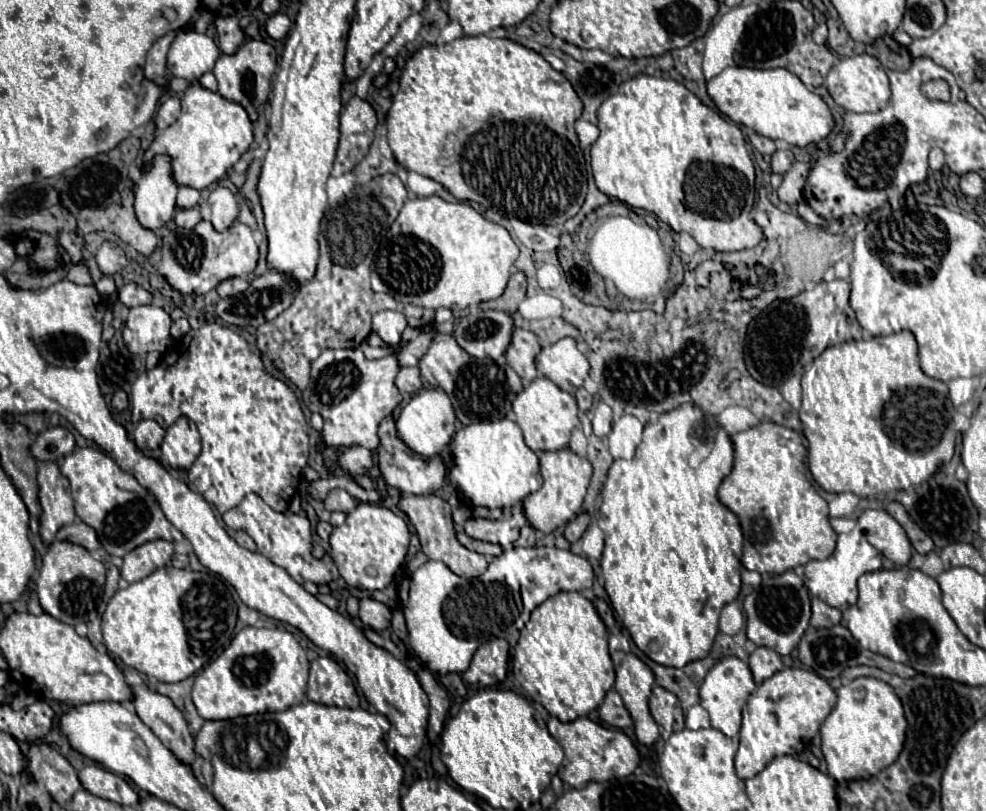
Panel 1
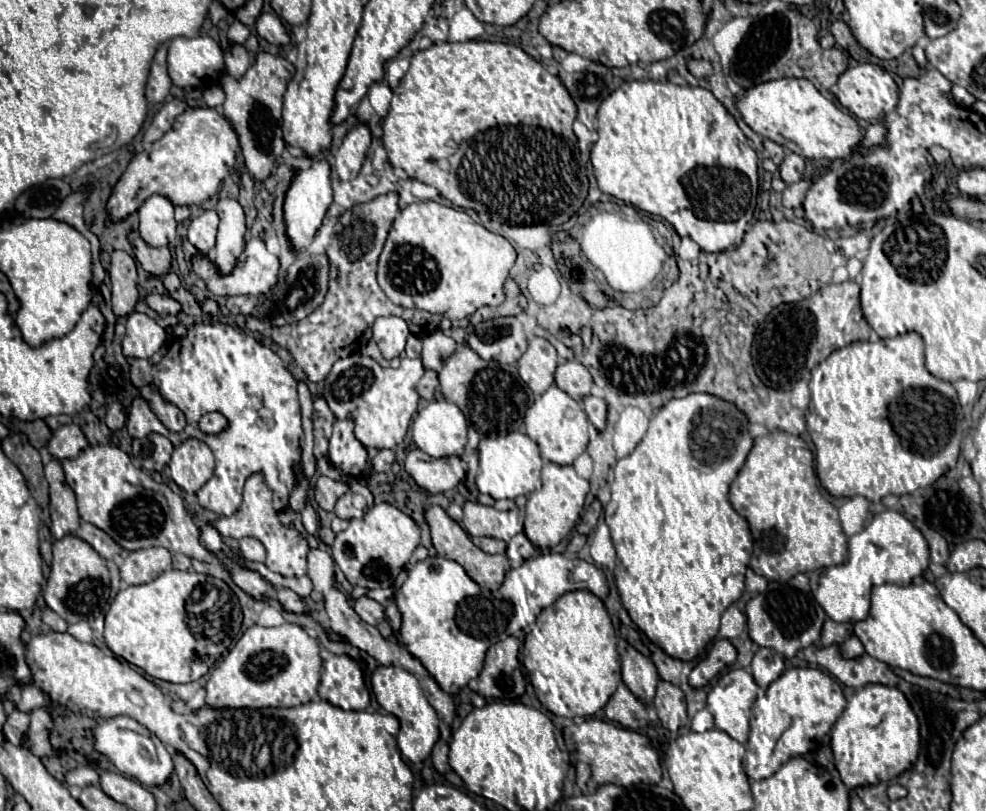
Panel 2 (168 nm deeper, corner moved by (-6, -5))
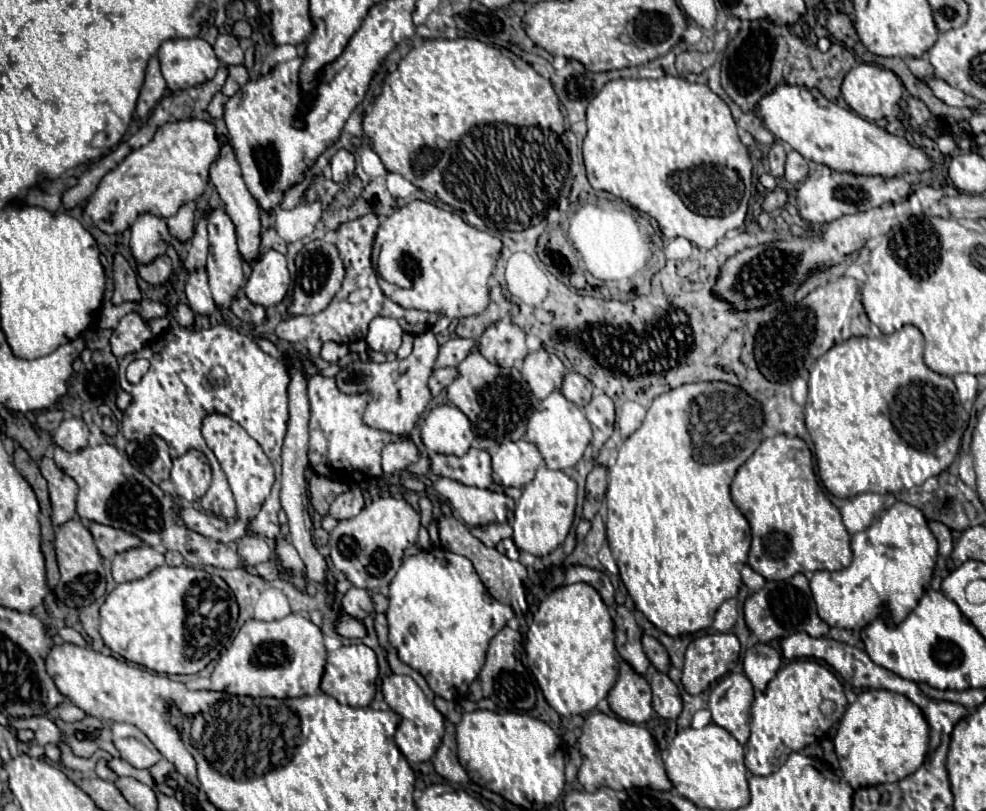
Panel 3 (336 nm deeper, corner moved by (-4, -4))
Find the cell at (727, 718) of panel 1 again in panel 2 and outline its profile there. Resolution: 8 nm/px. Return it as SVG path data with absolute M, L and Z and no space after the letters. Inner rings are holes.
M729 669L719 675L707 695L707 709L715 717L715 727L739 743L747 743L751 707L757 699L757 683L745 669Z

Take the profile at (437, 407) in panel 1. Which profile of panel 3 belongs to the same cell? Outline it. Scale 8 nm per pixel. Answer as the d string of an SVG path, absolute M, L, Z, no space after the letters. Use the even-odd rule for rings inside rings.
M437 406L421 420L421 440L431 452L463 456L473 438L469 418L455 406Z

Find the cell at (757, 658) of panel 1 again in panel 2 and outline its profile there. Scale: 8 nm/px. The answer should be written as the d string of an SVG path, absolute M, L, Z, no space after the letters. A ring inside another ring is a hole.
M761 647L751 663L751 673L757 681L757 685L765 691L781 673L785 671L785 661L779 653Z

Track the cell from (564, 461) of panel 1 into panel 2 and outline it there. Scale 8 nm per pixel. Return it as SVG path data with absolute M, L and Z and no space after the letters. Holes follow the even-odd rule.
M557 463L543 465L541 481L543 481L543 487L539 491L533 491L527 499L525 535L537 547L555 547L563 537L567 537L573 531L581 515L585 495L589 493L589 481L579 477L573 465L557 465Z

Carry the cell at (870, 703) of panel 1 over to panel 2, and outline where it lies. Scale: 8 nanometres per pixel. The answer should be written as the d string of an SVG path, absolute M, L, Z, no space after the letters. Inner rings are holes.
M865 685L853 693L845 711L831 729L831 749L841 781L853 789L893 777L907 771L919 753L919 721L909 707L909 701L897 687Z

